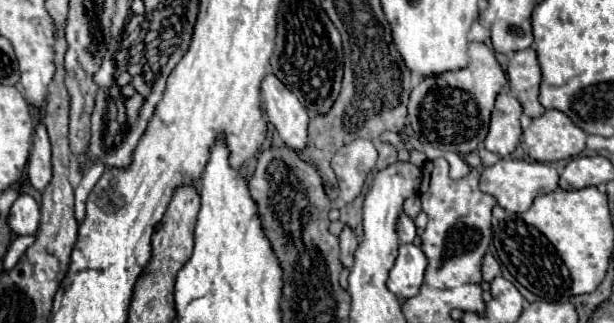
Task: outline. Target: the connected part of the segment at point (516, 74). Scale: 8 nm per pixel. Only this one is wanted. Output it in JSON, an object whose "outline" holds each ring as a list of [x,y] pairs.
{"outline":[[[523,49],[509,55],[507,65],[509,87],[511,93],[519,99],[523,113],[527,117],[539,117],[545,113],[545,107],[537,101],[539,83],[541,83],[541,69],[537,63],[537,53],[533,49]]]}

